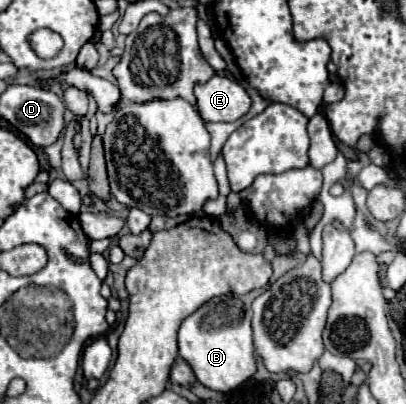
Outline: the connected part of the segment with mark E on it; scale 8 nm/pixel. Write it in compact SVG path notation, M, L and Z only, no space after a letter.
M213 75L205 85L197 85L195 97L203 121L231 123L251 109L249 93L235 79L223 75Z

